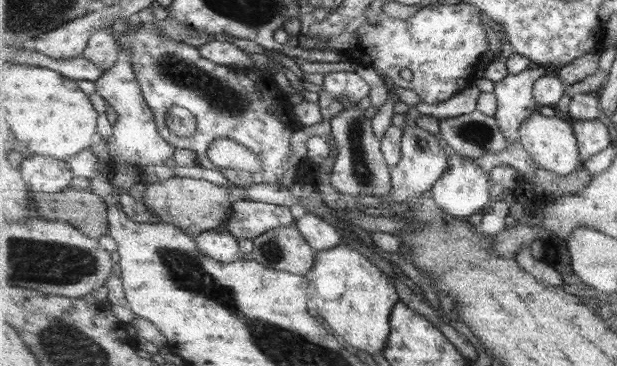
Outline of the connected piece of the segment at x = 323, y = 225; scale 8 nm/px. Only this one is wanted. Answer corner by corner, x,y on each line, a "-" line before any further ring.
307,212
304,216
296,218
295,225
316,251
328,250
343,243
343,234
339,228
317,214

